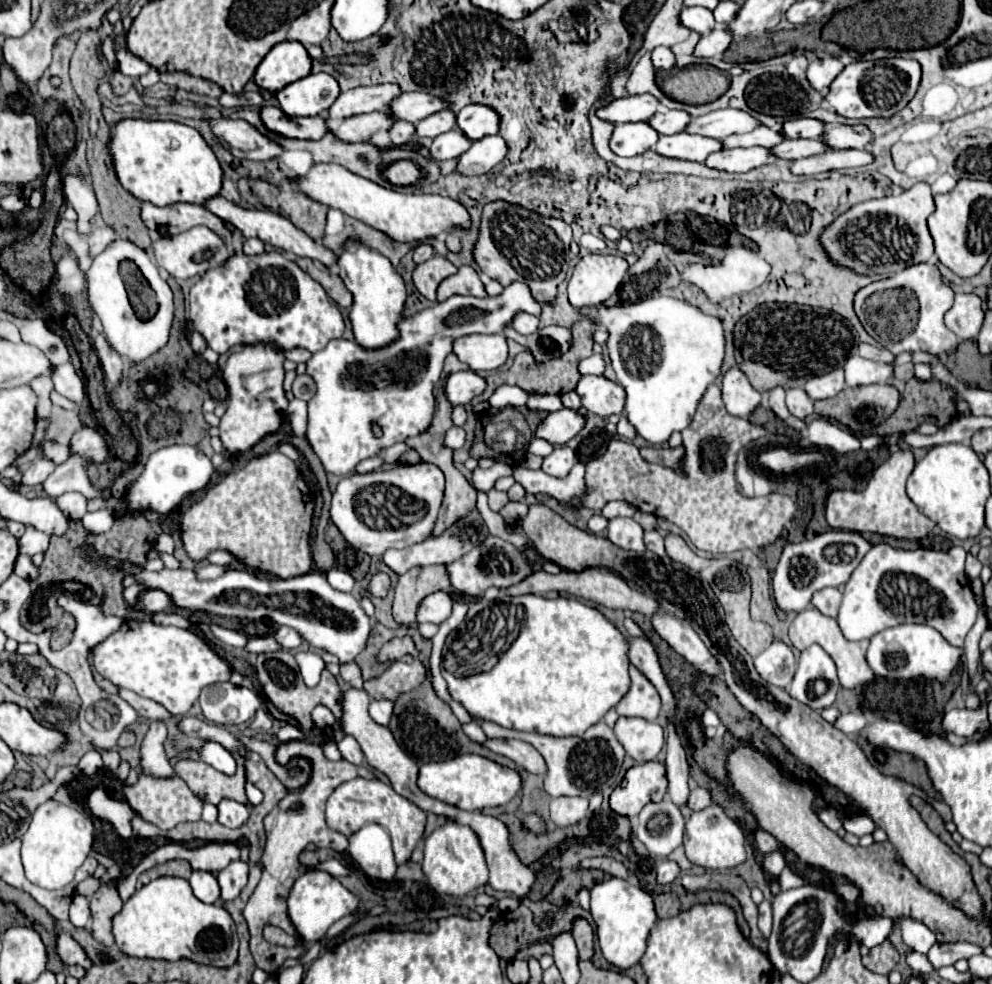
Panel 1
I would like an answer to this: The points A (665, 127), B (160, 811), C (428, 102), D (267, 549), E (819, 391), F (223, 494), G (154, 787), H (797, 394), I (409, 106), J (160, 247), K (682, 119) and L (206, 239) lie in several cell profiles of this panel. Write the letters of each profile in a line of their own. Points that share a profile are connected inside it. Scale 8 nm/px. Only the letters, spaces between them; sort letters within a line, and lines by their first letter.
A K
B G
C I
D F
E
H
J L

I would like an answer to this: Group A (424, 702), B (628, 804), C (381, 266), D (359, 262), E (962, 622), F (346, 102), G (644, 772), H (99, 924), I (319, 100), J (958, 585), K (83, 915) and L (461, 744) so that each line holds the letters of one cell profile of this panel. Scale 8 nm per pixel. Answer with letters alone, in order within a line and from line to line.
A L
B G
C D
E J
F
H
I
K

